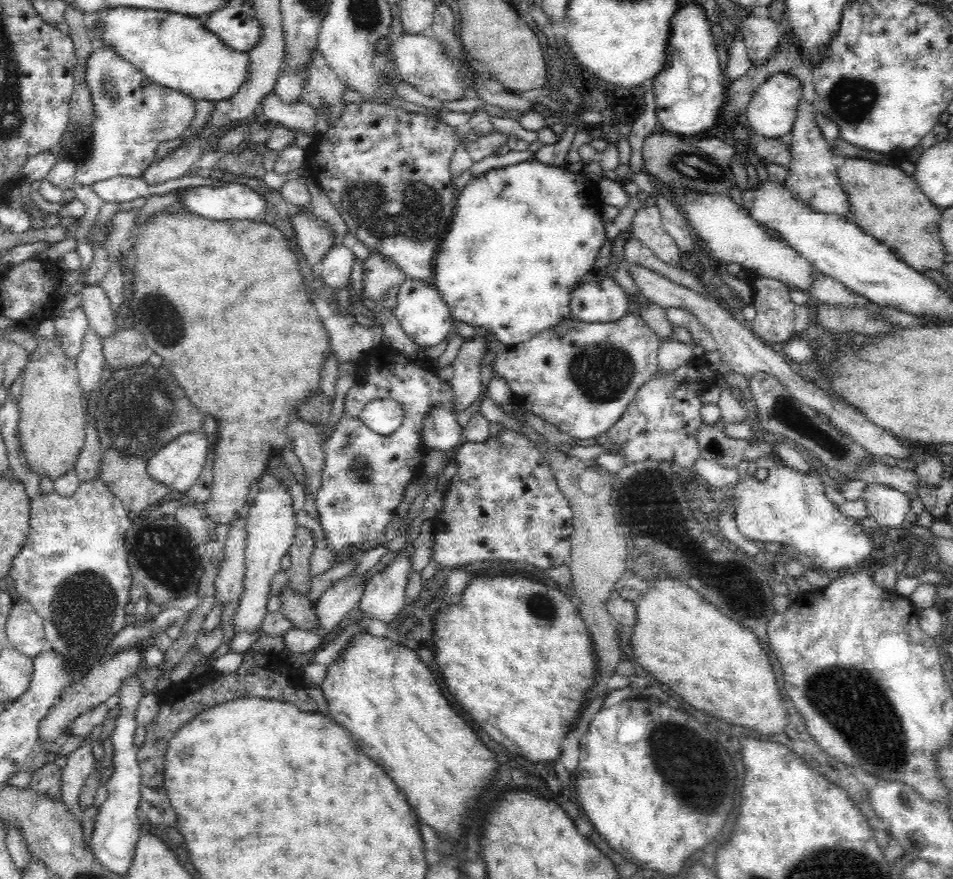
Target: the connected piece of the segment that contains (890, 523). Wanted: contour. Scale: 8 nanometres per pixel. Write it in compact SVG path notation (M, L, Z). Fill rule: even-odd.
M870 483L861 498L866 501L867 514L874 518L882 528L890 528L886 533L896 534L898 528L912 521L910 516L911 496L898 490Z

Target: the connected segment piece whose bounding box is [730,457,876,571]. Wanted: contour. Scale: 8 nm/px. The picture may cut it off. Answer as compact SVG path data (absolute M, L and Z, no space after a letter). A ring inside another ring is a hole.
M761 457L749 462L746 476L739 484L733 486L730 509L736 513L735 521L738 530L748 540L759 541L761 544L779 542L782 545L791 546L798 552L806 554L820 569L845 571L870 565L873 560L868 558L876 550L870 536L866 536L866 530L862 528L861 522L851 520L840 512L839 506L828 499L825 495L825 486L826 484L814 472L802 473L784 463L778 464L770 457ZM759 468L768 470L768 476L764 481L754 478L754 473Z

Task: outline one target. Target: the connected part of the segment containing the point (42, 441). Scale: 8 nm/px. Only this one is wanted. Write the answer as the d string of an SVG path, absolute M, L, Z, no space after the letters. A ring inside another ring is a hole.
M39 339L37 349L31 354L31 359L24 369L24 379L21 387L19 403L17 436L22 446L22 453L27 466L39 479L47 477L52 482L62 478L64 474L74 471L85 442L86 414L82 404L82 389L79 386L77 363L66 358L62 347L54 343L54 339Z

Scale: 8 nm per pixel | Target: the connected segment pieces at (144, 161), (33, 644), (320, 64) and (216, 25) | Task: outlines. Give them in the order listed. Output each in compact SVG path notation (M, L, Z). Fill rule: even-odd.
M101 45L90 52L84 70L84 78L92 98L92 142L88 146L88 154L78 161L75 177L80 184L90 186L100 180L108 180L115 176L140 178L143 172L156 160L158 146L169 140L182 140L184 131L191 126L196 110L195 101L180 91L168 89L166 86L150 81L128 61L124 60L115 48Z
M20 600L12 606L5 629L9 641L30 658L47 647L43 618L28 601Z
M317 46L310 50L302 87L302 93L295 102L312 106L316 110L316 118L324 116L328 128L334 126L344 107L348 106L343 100L347 91Z
M236 2L205 17L205 26L220 42L239 52L250 52L262 40L262 23L253 5Z

